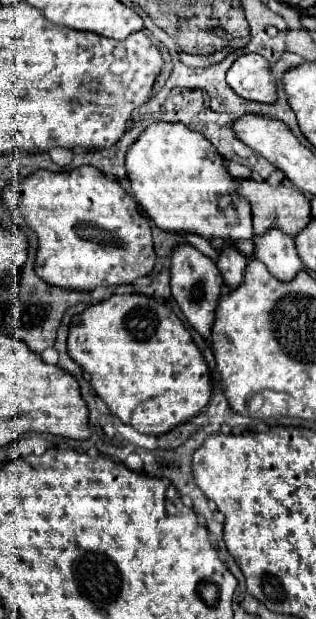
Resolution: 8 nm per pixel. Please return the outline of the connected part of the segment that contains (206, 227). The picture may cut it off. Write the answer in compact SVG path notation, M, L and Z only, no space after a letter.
M153 123L127 151L127 177L133 197L151 221L169 233L195 233L205 239L253 239L249 201L239 197L237 179L229 175L227 161L217 153L215 145L205 141L201 133L191 131L181 123Z

